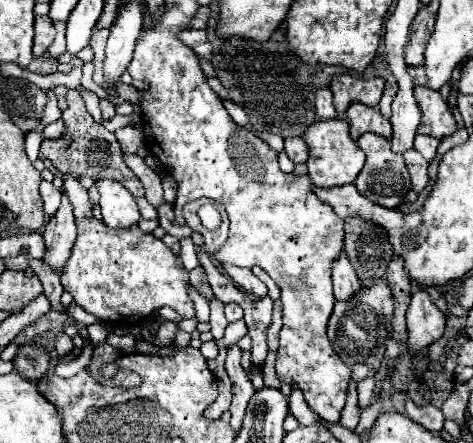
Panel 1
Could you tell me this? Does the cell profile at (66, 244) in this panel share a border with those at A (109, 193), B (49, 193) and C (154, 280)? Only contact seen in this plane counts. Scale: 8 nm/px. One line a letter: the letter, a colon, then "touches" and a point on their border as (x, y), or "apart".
A: apart
B: touches (58, 207)
C: touches (76, 229)

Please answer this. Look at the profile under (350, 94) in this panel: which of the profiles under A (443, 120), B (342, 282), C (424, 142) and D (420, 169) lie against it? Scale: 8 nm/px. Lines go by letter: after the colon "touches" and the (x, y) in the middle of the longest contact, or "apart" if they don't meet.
A: apart
B: apart
C: apart
D: apart

